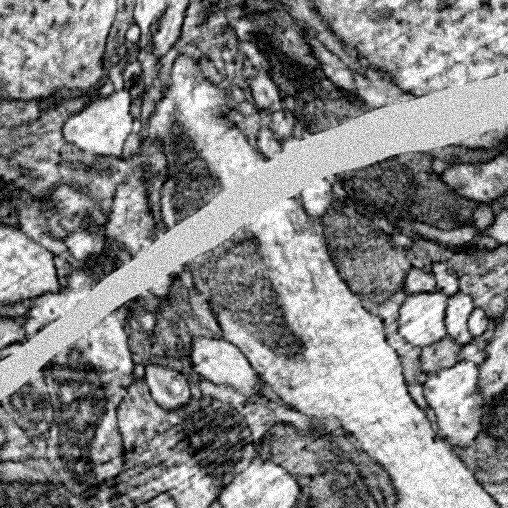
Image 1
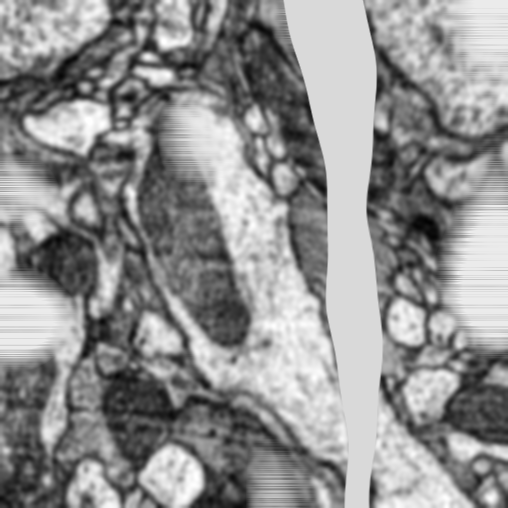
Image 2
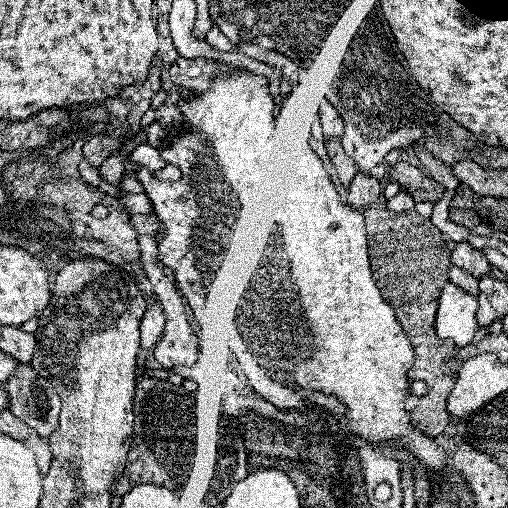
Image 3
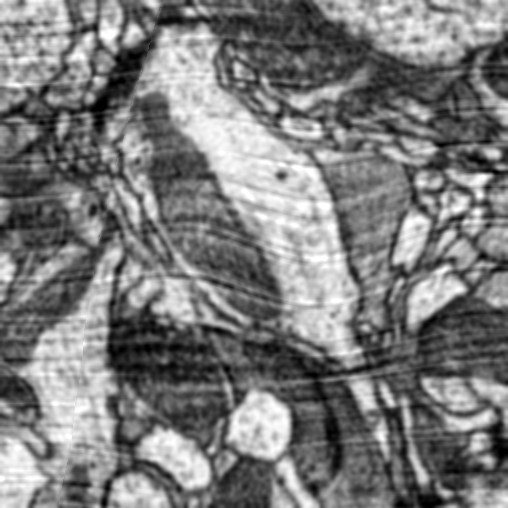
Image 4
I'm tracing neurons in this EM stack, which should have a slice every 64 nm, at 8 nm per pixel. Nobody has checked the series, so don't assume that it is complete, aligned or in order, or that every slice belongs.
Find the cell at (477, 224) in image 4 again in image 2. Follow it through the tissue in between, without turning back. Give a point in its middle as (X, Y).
(460, 341)

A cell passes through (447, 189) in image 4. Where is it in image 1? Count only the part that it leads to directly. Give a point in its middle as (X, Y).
(459, 309)

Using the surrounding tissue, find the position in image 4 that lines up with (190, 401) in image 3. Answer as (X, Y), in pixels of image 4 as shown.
(180, 344)

